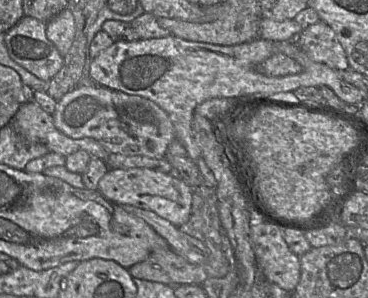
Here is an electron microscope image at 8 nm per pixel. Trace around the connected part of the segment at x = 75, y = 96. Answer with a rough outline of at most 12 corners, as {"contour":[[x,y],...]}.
{"contour":[[97,84],[65,93],[54,126],[110,153],[165,158],[176,139],[146,98]]}

